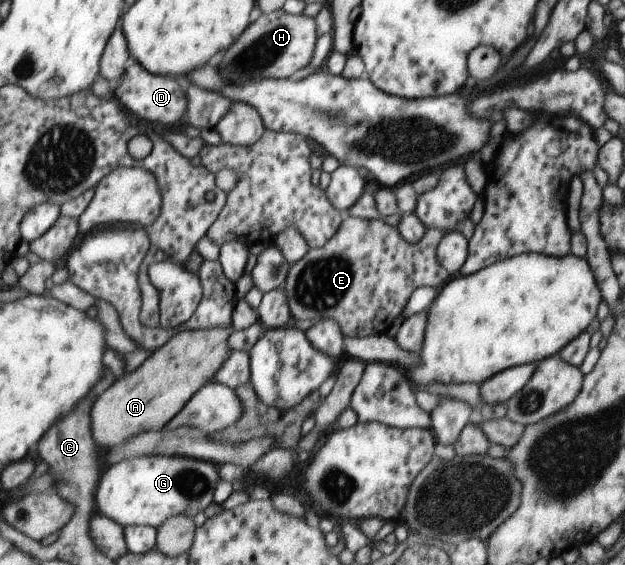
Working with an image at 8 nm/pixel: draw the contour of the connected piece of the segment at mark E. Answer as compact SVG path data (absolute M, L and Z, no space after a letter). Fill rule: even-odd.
M345 214L336 235L328 243L322 248L309 249L302 260L289 266L282 290L291 320L329 317L340 326L343 336L349 339L386 335L404 310L413 290L420 287L439 290L439 286L445 282L447 272L436 256L438 243L444 234L438 229L425 229L423 237L417 243L409 243L400 236L396 227L381 220L368 220Z

